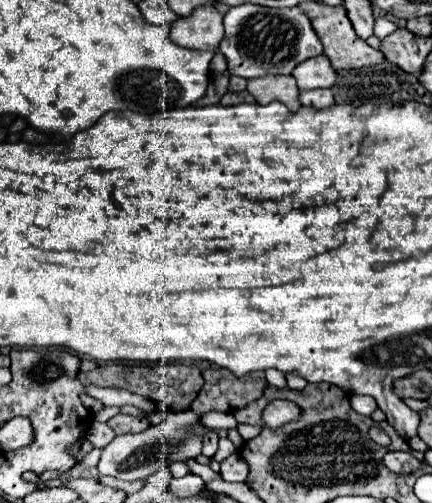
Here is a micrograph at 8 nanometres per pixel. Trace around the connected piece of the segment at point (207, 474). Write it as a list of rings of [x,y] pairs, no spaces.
[[[192,458],[186,460],[186,464],[191,469],[192,473],[199,475],[205,483],[216,478],[222,479],[219,473],[215,473],[212,469],[209,469],[207,465],[197,463],[197,461]]]

